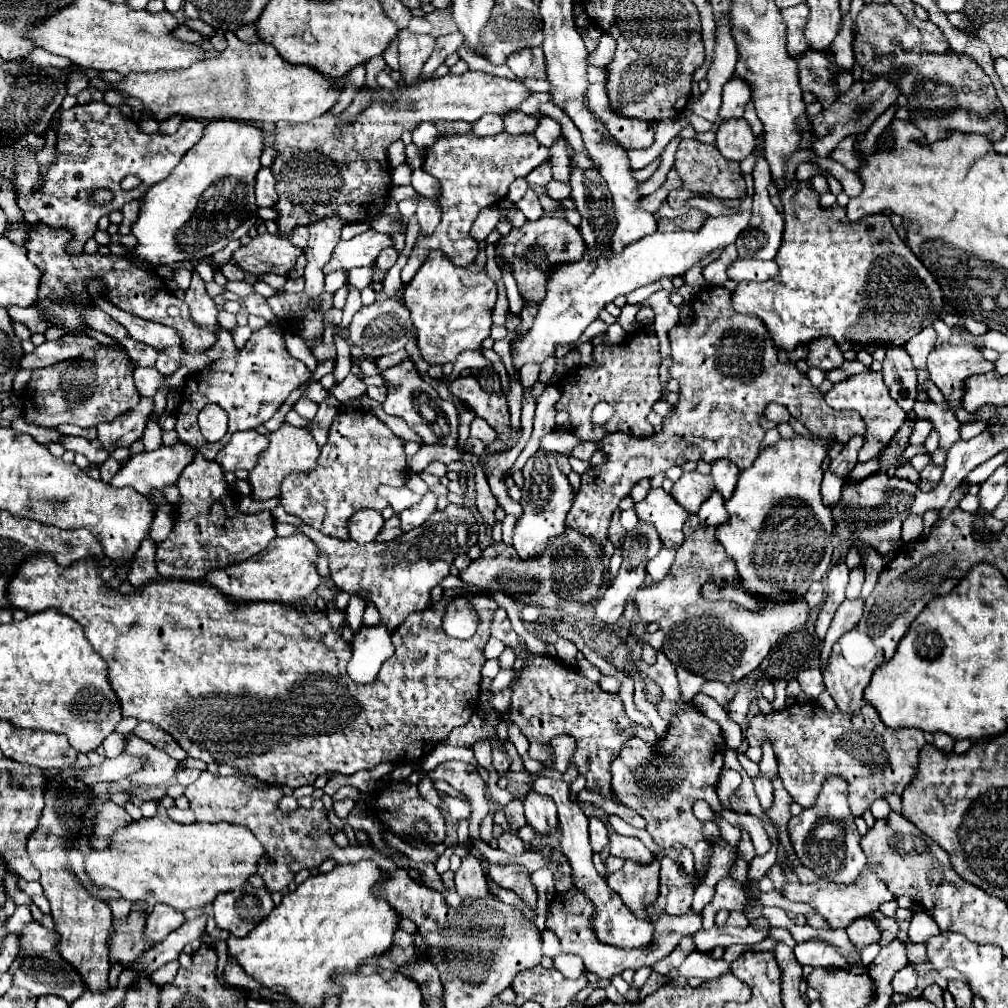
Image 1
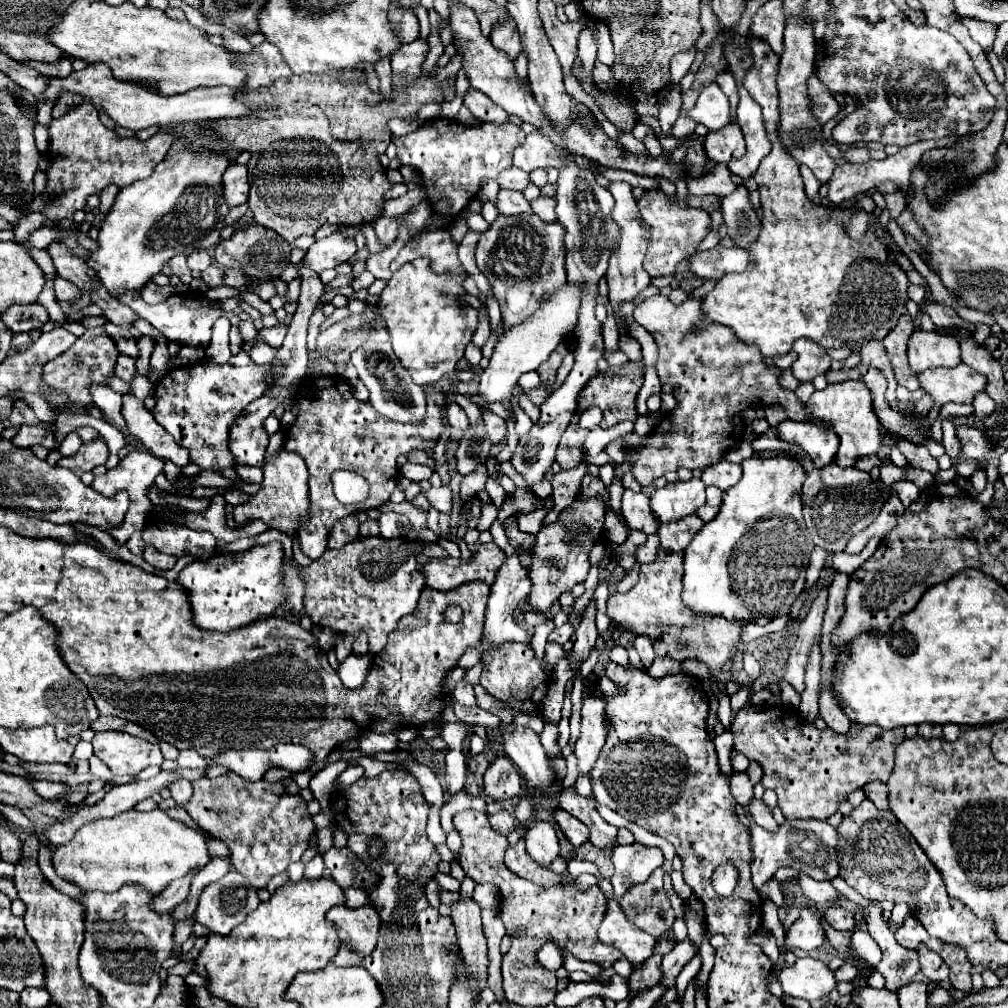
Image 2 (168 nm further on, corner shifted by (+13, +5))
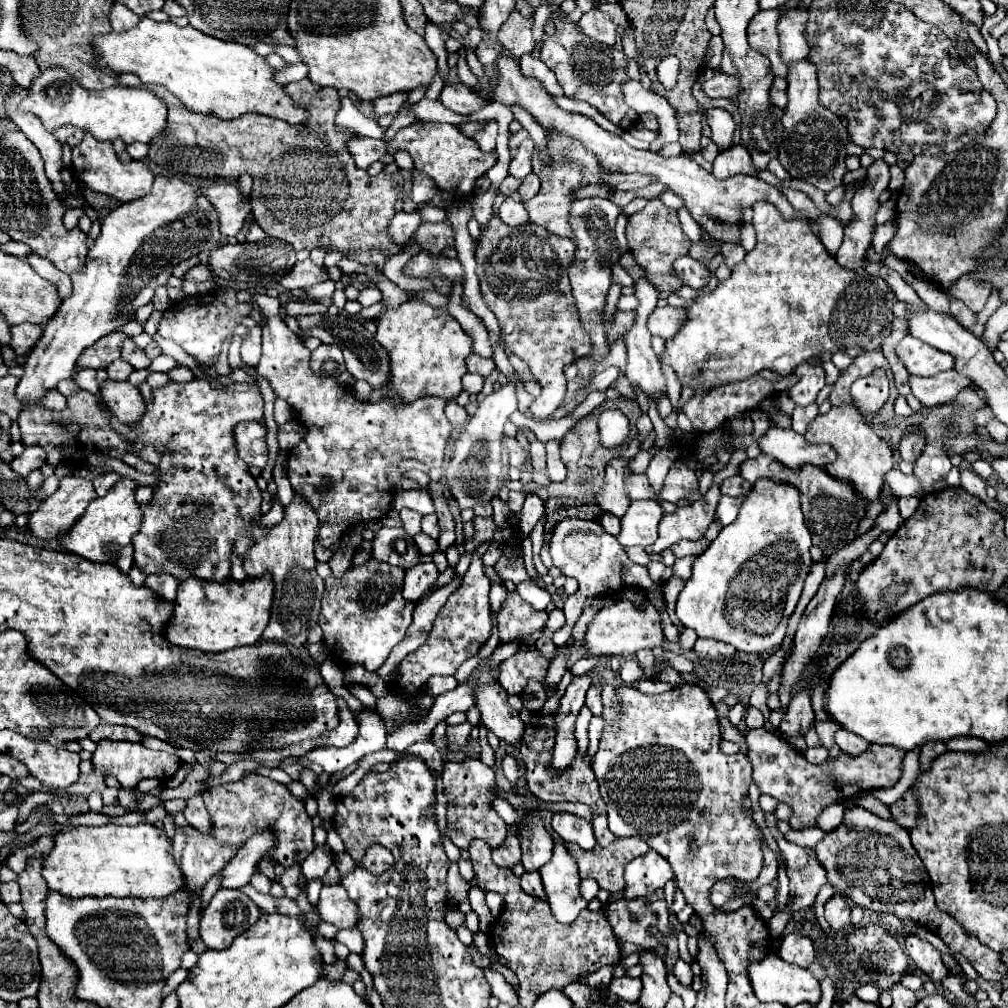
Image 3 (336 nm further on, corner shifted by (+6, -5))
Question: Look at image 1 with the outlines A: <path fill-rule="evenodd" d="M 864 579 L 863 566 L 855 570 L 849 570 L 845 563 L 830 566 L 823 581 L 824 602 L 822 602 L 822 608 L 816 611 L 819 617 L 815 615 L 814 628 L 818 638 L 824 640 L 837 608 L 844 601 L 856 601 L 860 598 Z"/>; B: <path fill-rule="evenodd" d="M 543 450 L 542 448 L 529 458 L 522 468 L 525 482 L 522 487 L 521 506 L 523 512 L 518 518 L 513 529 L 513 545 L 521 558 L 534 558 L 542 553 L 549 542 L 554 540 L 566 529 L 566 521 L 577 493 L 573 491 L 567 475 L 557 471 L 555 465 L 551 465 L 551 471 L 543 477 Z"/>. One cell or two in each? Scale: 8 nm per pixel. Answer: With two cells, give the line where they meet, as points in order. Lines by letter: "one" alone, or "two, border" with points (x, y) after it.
A: two, border (850, 570), (844, 590), (846, 600)
B: one

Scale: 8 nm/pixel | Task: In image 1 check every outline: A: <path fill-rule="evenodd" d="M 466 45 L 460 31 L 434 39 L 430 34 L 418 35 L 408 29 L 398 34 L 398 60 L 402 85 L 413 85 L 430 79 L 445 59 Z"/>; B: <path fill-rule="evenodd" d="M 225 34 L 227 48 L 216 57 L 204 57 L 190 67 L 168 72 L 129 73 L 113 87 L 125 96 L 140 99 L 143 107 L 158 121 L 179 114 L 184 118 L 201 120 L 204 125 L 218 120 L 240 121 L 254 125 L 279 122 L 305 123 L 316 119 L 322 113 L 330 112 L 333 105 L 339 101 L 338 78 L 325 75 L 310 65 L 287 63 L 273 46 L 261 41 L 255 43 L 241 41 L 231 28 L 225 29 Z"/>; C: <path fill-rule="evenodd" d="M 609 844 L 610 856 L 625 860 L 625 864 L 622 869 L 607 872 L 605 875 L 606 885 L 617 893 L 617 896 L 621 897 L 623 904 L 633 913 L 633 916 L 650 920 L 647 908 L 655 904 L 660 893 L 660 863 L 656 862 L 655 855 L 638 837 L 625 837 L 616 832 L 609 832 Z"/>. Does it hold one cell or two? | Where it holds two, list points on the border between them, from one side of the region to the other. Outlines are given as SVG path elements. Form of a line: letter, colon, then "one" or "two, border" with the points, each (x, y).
A: two, border (436, 39), (428, 59), (422, 65), (422, 79)
B: one
C: two, border (625, 860), (629, 859), (639, 864), (655, 862)

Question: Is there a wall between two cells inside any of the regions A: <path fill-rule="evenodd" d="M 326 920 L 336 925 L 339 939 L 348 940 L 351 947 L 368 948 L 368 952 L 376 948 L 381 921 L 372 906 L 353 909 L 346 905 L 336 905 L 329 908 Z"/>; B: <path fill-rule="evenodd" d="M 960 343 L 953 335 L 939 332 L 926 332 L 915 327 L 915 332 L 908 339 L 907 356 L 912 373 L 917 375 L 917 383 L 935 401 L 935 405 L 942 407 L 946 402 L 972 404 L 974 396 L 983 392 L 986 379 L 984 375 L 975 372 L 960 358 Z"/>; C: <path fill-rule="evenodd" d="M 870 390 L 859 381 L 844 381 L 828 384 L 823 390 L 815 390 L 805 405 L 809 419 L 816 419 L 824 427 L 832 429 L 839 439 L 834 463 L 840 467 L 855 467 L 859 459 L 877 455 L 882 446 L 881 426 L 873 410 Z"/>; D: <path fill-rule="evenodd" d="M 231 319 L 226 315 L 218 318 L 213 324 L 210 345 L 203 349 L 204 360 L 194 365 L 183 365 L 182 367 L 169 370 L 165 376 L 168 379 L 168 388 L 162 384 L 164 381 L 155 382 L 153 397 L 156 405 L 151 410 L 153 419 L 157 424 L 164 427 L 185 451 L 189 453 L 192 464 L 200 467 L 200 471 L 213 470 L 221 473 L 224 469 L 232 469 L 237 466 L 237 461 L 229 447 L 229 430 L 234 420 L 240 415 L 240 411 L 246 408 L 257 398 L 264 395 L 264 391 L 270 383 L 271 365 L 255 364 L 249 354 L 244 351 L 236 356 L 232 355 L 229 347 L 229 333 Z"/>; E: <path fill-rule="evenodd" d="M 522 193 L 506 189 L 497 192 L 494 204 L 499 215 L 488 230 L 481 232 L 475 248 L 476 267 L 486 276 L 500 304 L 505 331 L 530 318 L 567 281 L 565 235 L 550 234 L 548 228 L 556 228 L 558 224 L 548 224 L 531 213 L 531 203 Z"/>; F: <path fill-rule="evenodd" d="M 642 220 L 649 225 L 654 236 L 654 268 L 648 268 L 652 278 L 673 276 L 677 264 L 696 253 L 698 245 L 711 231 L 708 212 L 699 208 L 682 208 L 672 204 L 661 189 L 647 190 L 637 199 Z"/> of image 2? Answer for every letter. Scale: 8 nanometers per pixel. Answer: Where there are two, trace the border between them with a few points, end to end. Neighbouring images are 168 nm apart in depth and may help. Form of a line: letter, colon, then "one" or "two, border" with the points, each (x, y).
A: one
B: two, border (961, 363), (952, 366), (930, 367), (917, 375)
C: one
D: two, border (233, 355), (223, 364), (204, 360)
E: two, border (530, 212), (514, 215), (499, 215)
F: one

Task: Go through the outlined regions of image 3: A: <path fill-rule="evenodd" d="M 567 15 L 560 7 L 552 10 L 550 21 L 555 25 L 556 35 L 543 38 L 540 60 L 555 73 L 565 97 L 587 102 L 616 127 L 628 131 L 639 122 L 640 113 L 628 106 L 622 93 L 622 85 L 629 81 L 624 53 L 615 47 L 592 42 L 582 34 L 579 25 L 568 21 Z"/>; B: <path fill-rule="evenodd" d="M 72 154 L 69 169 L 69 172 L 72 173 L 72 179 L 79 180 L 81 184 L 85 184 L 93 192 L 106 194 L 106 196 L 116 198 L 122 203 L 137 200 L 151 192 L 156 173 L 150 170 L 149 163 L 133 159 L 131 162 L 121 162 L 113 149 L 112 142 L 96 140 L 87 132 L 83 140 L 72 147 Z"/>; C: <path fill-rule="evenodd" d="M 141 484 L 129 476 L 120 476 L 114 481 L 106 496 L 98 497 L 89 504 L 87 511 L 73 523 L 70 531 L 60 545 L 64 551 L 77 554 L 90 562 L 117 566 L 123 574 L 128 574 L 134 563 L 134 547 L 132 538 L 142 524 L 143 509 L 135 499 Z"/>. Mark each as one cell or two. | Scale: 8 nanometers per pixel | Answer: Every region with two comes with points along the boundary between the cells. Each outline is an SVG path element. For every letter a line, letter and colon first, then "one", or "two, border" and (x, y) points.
A: one
B: one
C: one

